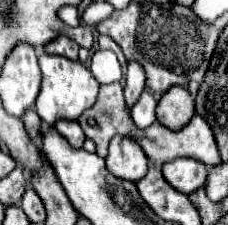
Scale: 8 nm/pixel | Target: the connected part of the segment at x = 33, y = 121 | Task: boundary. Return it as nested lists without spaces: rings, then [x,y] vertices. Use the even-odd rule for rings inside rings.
[[[29,108],[29,110],[25,112],[23,124],[25,124],[25,128],[27,128],[27,134],[29,134],[31,142],[33,142],[33,144],[39,144],[39,142],[41,142],[41,128],[43,128],[45,124],[41,122],[41,118],[35,114],[33,108]]]

